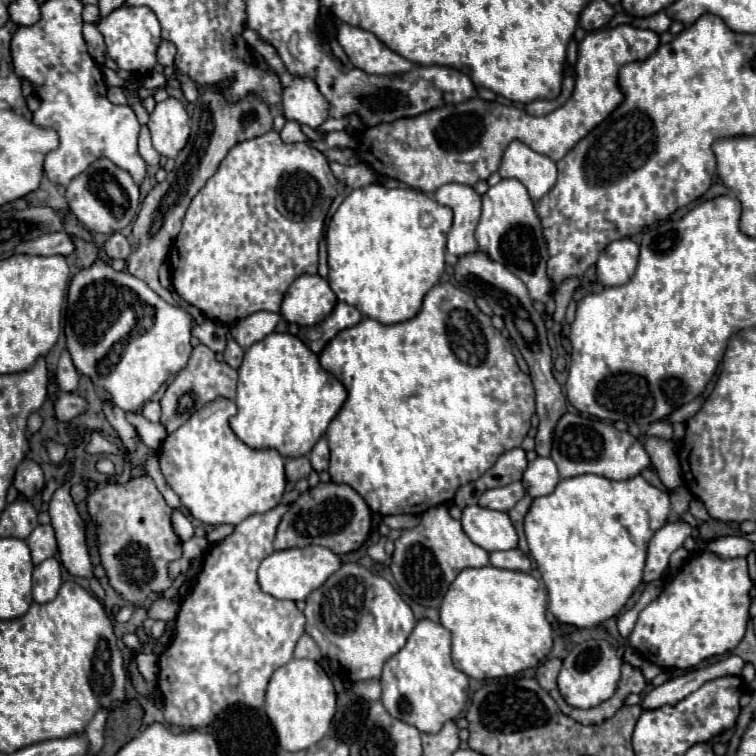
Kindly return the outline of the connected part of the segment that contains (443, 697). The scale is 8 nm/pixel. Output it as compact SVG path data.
M431 620L417 622L407 644L385 662L381 674L381 702L387 712L427 734L439 732L445 722L461 714L467 702L467 688L469 678L451 662L451 632Z

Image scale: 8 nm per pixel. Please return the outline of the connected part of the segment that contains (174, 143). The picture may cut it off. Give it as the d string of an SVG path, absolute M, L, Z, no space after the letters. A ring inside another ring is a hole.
M177 98L157 102L149 118L149 130L153 148L165 158L175 158L189 138L189 116L185 106Z

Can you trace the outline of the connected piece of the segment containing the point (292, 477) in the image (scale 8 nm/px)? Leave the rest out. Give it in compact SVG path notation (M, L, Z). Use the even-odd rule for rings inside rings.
M287 458L285 460L285 474L287 474L287 480L289 482L297 482L297 480L303 480L303 478L309 478L311 474L311 464L309 464L309 458Z

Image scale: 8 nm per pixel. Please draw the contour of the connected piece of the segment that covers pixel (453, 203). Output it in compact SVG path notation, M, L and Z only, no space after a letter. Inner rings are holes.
M445 184L435 192L435 200L453 210L453 224L447 236L447 252L451 256L475 252L475 226L481 216L481 196L471 186Z

